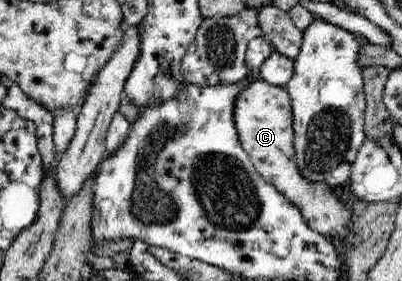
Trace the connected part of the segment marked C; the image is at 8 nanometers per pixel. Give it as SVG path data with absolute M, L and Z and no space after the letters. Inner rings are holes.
M262 79L253 80L240 93L235 105L234 121L240 143L262 180L277 188L291 204L295 203L313 230L345 239L347 227L352 223L347 205L331 189L327 189L325 183L305 180L297 168L292 115L290 95L283 86L270 84Z

